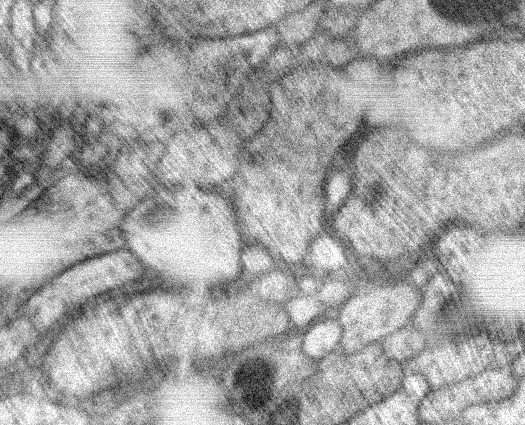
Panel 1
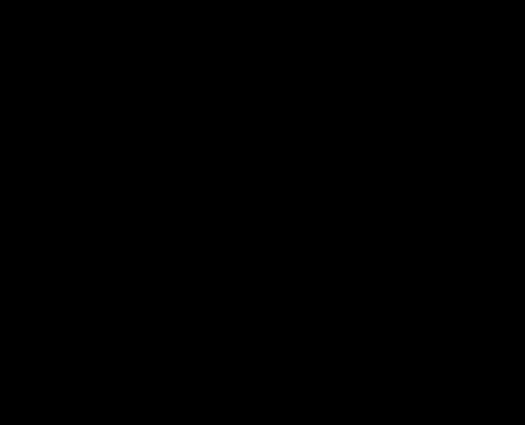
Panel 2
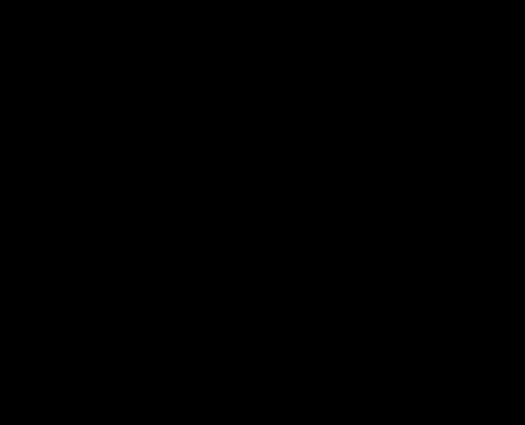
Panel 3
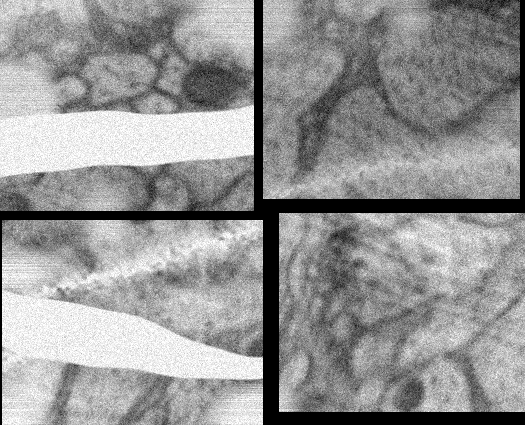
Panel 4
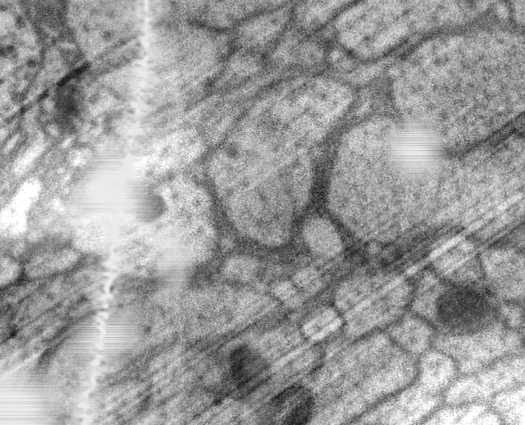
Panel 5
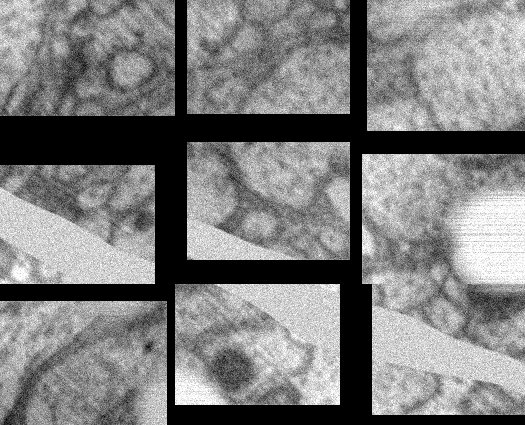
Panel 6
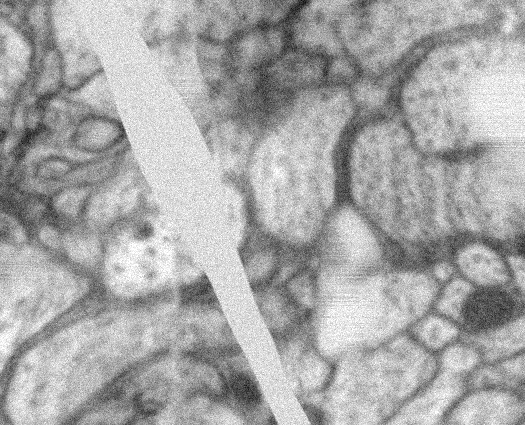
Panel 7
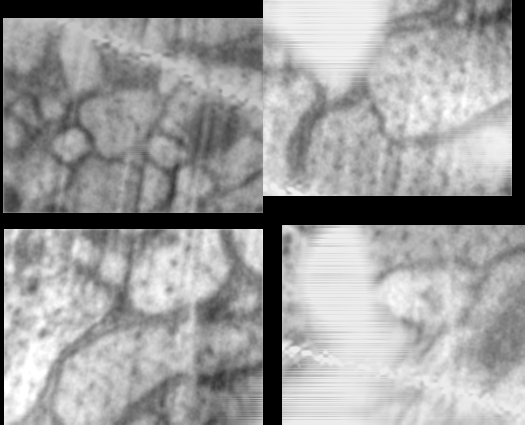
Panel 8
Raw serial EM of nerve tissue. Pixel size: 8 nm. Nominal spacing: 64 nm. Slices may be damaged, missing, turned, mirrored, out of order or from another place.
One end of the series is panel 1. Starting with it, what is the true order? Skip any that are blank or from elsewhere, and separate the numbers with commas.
1, 4, 5, 6, 7, 8

